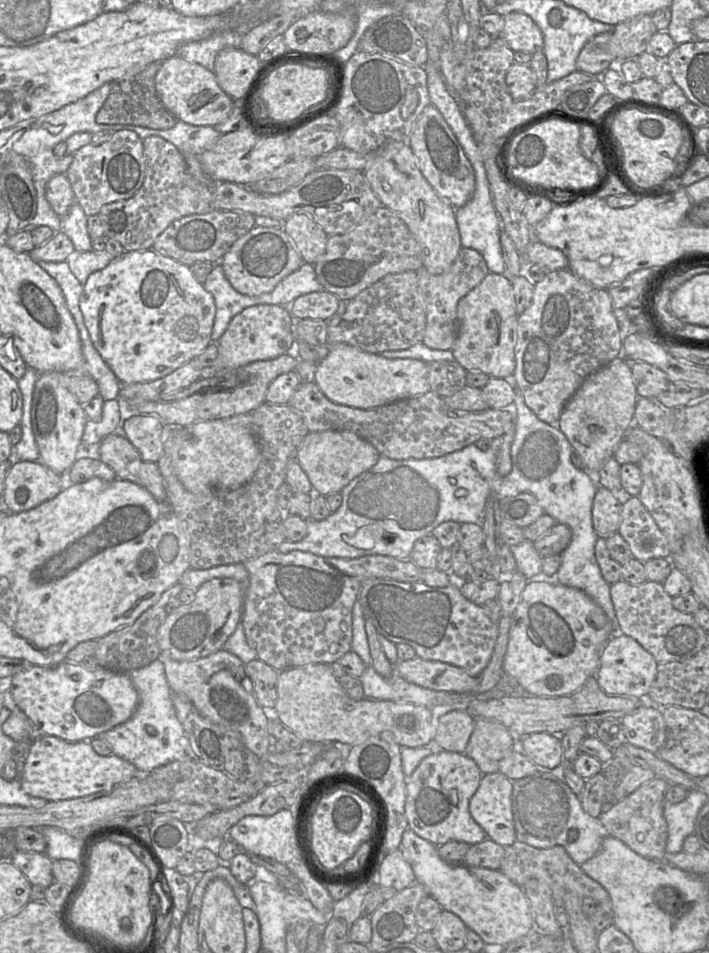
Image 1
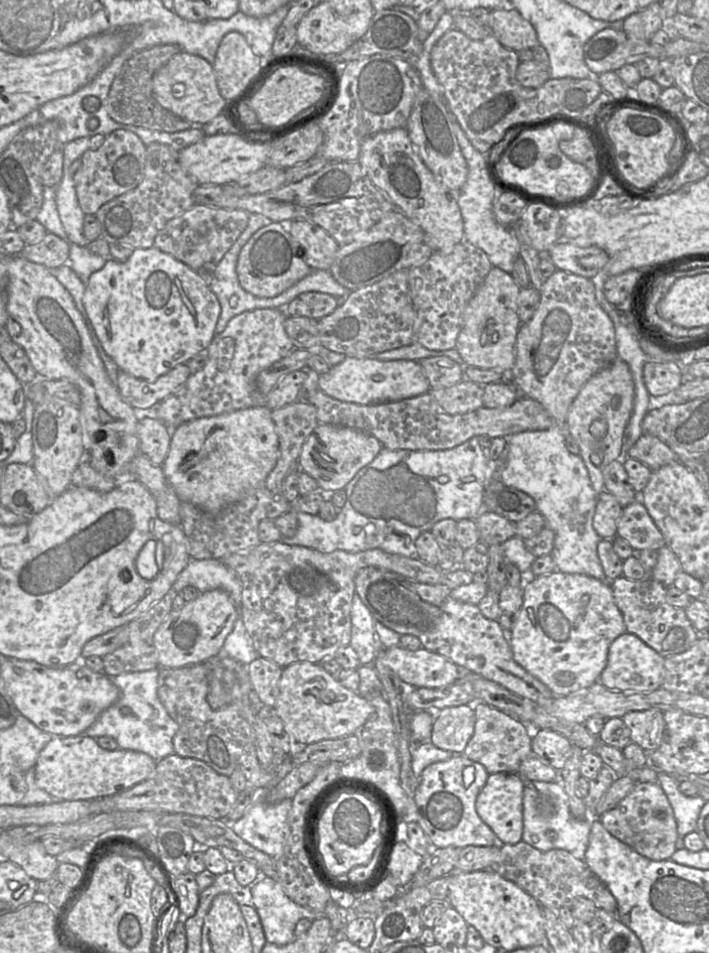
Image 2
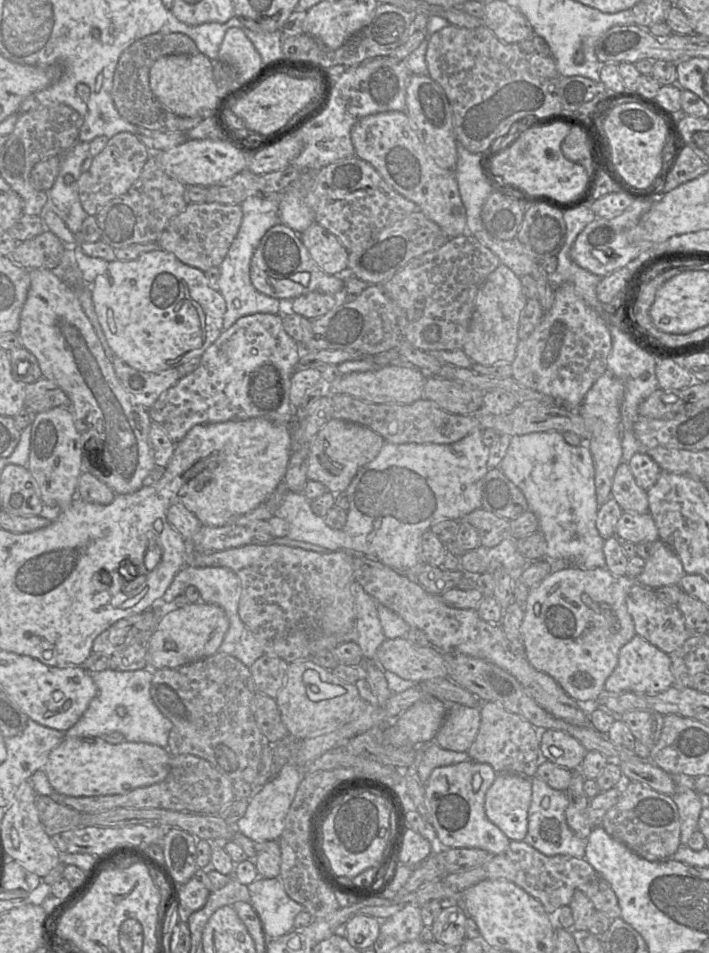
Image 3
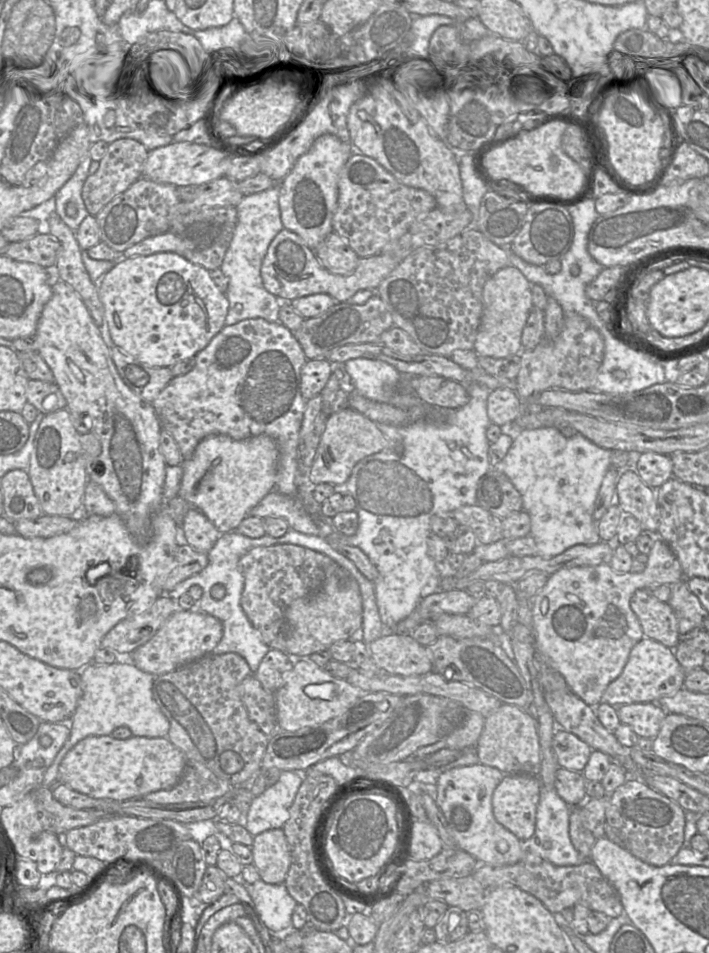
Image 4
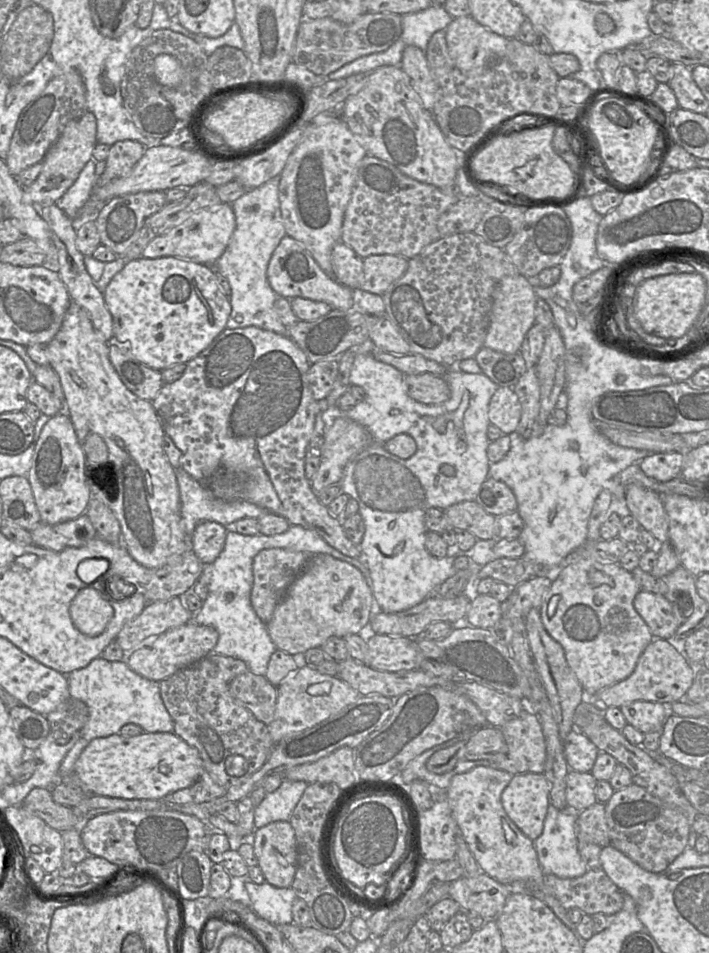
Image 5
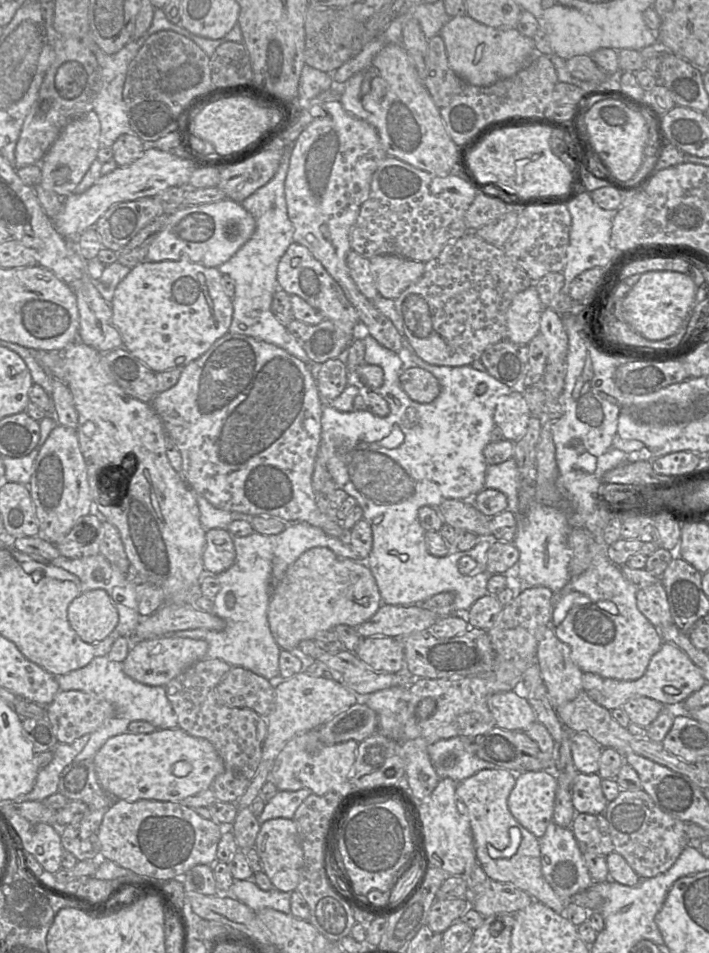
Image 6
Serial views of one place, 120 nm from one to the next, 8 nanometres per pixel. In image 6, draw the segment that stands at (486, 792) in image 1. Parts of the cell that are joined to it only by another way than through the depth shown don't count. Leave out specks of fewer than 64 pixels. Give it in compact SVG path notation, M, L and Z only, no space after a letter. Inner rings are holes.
M530 771L516 774L516 783L508 797L513 817L538 839L553 821L558 787L553 771Z

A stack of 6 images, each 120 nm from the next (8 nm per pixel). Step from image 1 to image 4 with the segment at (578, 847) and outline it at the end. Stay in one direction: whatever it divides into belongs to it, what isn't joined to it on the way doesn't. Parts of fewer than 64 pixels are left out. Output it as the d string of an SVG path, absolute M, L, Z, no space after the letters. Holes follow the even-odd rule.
M542 786L536 812L535 832L530 839L523 842L526 850L557 866L577 866L588 861L574 848L569 836L571 808L557 794L555 789L548 789Z

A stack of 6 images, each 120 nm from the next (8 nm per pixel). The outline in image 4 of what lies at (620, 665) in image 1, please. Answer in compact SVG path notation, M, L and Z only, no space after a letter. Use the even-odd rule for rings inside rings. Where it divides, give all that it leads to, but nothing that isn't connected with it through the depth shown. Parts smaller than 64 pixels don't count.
M644 637L631 650L628 661L620 674L620 676L611 682L602 696L601 703L608 703L613 707L620 707L633 703L658 703L666 696L670 696L683 688L686 672L677 661L674 650L664 646L663 644Z

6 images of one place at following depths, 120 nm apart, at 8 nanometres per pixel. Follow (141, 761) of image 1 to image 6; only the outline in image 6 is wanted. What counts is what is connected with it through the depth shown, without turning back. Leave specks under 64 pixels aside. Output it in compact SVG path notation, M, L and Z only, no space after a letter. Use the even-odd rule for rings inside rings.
M107 656L95 657L85 667L56 676L60 691L77 690L109 702L114 707L114 716L95 732L73 762L93 759L99 749L111 737L128 732L128 726L134 721L146 721L157 729L178 727L178 718L169 702L164 686L149 686L128 677L121 662L111 661Z

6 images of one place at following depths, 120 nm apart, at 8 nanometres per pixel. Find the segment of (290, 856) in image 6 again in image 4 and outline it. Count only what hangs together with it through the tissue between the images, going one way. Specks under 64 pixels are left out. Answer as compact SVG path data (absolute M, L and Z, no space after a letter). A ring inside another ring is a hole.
M270 829L254 836L251 850L260 880L267 884L283 883L290 865L283 829Z

